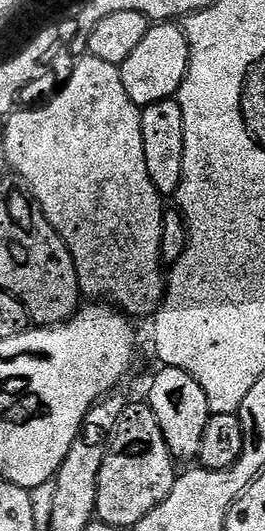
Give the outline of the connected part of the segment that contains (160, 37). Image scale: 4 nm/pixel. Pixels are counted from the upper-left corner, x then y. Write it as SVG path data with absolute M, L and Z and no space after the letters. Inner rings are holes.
M152 23L145 38L141 38L141 43L137 45L137 50L133 50L133 54L129 54L129 58L119 65L121 82L125 82L125 94L129 94L129 98L140 106L178 97L181 82L189 70L190 57L187 36L178 23Z

